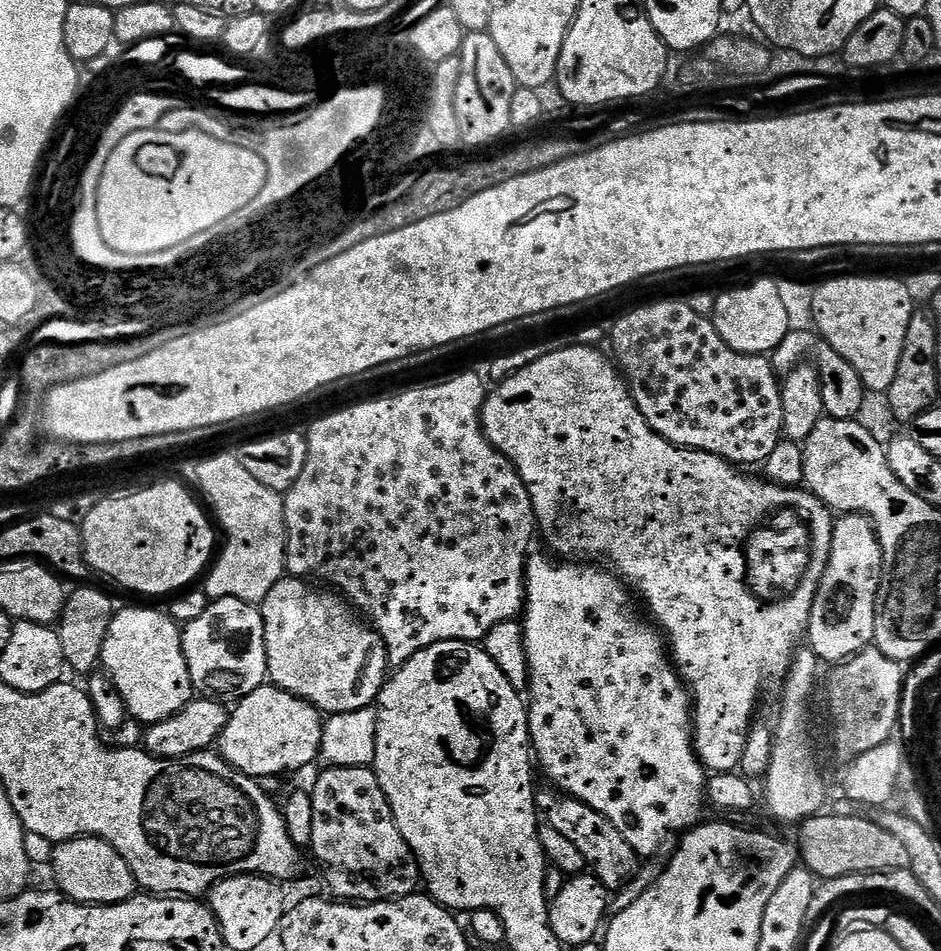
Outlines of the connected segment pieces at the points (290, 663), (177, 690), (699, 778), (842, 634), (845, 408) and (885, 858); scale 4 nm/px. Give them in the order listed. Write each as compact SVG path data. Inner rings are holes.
M304 578L279 580L274 590L270 590L270 594L266 594L259 605L264 619L268 680L277 688L310 702L324 714L373 707L390 672L388 651L382 638L375 628L353 611L347 599L341 598L335 591L325 590L323 587L311 588L308 584L311 583Z
M124 608L113 615L110 630L106 630L106 642L102 646L100 664L103 671L114 682L122 702L128 708L133 721L147 726L157 724L182 710L194 698L190 670L184 653L184 637L181 625L177 624L167 611L156 608Z
M529 555L528 565L524 567L524 595L526 597L522 609L524 626L524 649L528 658L528 687L532 692L532 700L527 701L528 725L532 735L532 751L535 759L544 767L548 780L563 795L572 796L586 806L598 810L630 842L630 846L641 858L652 858L656 851L677 834L683 834L696 827L705 819L706 808L706 769L696 754L694 743L694 701L687 684L680 679L680 673L670 655L669 645L659 627L653 626L647 619L635 620L632 615L636 608L628 597L630 588L615 572L607 567L595 568L592 562L561 562L548 556Z
M857 512L841 515L834 523L830 562L826 566L826 574L820 583L808 623L806 644L817 660L828 666L842 664L875 641L876 599L883 575L884 551L875 524Z
M789 331L788 336L782 338L780 345L770 354L772 365L778 374L794 371L805 358L810 358L811 363L815 364L816 369L820 371L825 413L833 420L856 420L865 411L866 389L862 378L858 370L854 370L854 366L850 366L850 362L846 362L846 358L839 356L815 331Z
M817 814L803 821L798 828L800 833L794 837L803 863L816 878L825 881L867 872L899 872L909 867L906 846L898 842L898 838L894 838L894 834L890 834L890 830L883 828L875 819L867 820L864 816L824 815Z

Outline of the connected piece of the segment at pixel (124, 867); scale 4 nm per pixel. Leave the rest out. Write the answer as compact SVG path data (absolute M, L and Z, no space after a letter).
M79 836L73 840L61 840L55 845L52 852L52 872L56 875L55 887L67 899L78 904L117 904L123 900L137 895L138 885L136 875L130 870L126 858L114 850L104 840L99 840L97 836Z

